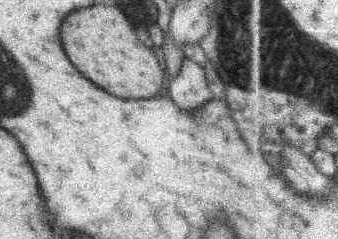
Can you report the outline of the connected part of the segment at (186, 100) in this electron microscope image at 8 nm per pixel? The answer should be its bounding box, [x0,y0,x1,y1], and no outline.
[167,57,213,110]

